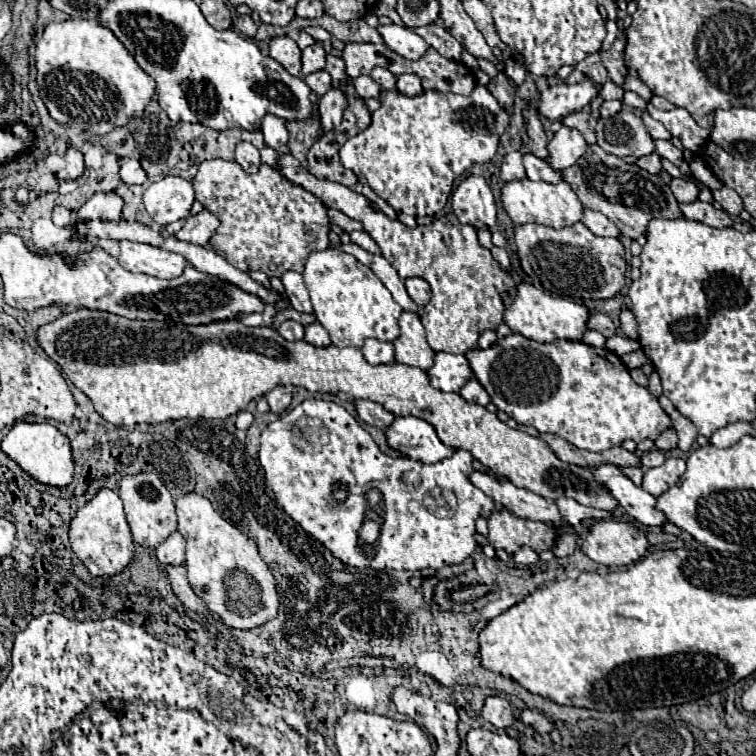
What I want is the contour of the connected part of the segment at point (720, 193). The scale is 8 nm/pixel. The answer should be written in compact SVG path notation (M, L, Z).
M721 188L717 192L713 192L713 198L721 204L721 208L725 212L729 212L731 216L737 216L743 210L743 202L741 196L733 190L733 188Z

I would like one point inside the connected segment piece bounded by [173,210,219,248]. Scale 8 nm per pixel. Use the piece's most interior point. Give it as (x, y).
(198, 229)

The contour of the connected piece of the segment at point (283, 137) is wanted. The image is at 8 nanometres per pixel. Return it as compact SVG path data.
M267 114L263 118L261 132L263 132L265 146L275 148L275 150L281 150L287 144L287 140L289 140L289 132L285 128L285 120L283 118L277 118L273 114Z

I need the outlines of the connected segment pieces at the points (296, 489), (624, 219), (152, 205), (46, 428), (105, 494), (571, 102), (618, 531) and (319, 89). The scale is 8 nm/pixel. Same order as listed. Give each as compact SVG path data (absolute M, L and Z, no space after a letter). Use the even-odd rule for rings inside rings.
M305 400L283 414L279 420L271 422L261 432L259 462L265 470L265 482L275 492L277 504L315 540L335 554L343 564L355 568L393 568L393 570L423 570L423 568L443 568L463 562L475 550L475 520L479 516L489 516L495 510L493 498L475 488L469 480L473 472L473 456L467 450L455 450L451 458L439 460L437 464L421 464L409 458L391 458L383 454L369 432L351 416L343 406L325 400ZM429 488L451 488L457 496L457 510L451 518L435 518L423 506L423 494ZM365 524L377 524L377 538L367 542L361 538Z
M597 144L587 146L585 156L581 156L573 168L563 170L561 174L581 198L585 208L605 214L613 224L617 224L621 234L631 240L643 236L653 218L681 218L679 202L661 176L649 174L637 164L627 164L625 160L607 154Z
M167 176L151 184L143 194L143 202L149 216L161 226L187 218L193 200L195 192L191 182L179 176Z
M17 422L11 432L3 438L1 450L19 464L21 470L25 470L31 478L35 478L41 484L67 488L73 480L73 460L71 460L71 446L69 438L61 434L55 426L43 422L43 424L27 424Z
M101 488L97 496L91 502L87 502L71 520L69 540L71 540L73 552L93 576L109 578L119 574L131 562L135 554L135 544L131 538L131 528L125 518L123 502L117 496L117 492L109 488Z
M585 76L583 82L579 84L557 84L557 86L549 86L543 94L541 94L541 102L539 102L539 112L549 118L549 120L561 120L571 112L583 110L585 106L589 106L589 102L599 94L597 84Z
M599 520L591 526L581 550L599 564L619 568L639 560L649 550L649 542L647 536L633 524Z
M319 70L319 72L305 76L305 82L317 96L323 96L327 90L331 90L331 76L325 70Z

